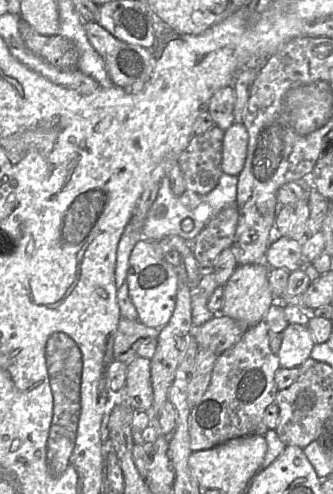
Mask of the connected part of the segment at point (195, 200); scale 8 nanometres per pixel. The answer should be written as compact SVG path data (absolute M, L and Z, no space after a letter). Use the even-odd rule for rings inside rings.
M223 173L215 189L205 195L185 190L180 196L176 196L171 188L169 176L165 176L160 184L157 197L151 206L142 228L143 238L148 241L159 241L162 238L176 235L186 241L193 241L206 224L214 218L223 208L236 204L238 176ZM186 218L193 220L193 229L184 231L182 221Z

